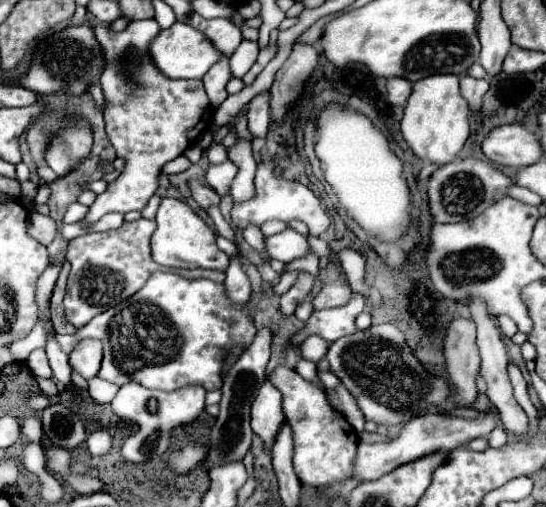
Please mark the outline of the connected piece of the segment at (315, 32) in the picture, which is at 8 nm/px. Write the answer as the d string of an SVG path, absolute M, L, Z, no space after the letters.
M323 17L319 21L315 21L315 25L307 31L301 33L299 39L295 39L295 43L307 43L307 45L315 45L315 41L321 37L321 31L323 31L323 25L329 21L329 17Z

